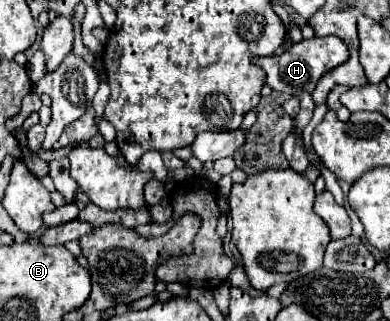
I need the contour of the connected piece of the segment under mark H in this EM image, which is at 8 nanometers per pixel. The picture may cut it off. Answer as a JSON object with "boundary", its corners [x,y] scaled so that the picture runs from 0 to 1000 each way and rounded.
{"boundary":[[[803,112],[792,125],[772,125],[772,131],[751,137],[741,156],[731,156],[721,168],[685,174],[685,181],[654,181],[649,193],[679,218],[679,231],[685,231],[679,255],[685,255],[685,268],[695,268],[695,280],[731,287],[746,299],[772,299],[777,287],[803,287],[813,249],[833,224],[879,199],[890,181],[895,181],[895,156],[890,156],[885,131],[869,125],[864,112],[828,112],[828,118]]]}

